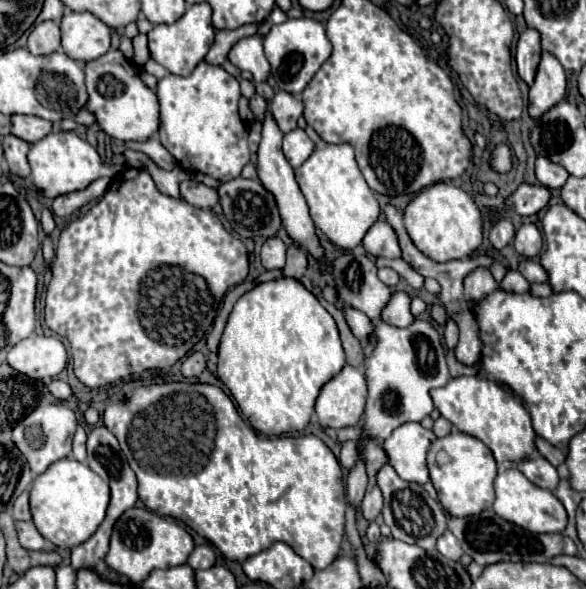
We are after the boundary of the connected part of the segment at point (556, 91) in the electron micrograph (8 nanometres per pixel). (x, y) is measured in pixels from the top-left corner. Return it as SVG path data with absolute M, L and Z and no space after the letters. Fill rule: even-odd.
M544 51L540 65L538 65L534 85L530 87L530 95L528 95L530 115L534 119L540 117L552 105L562 101L564 93L566 93L566 73L554 55Z

